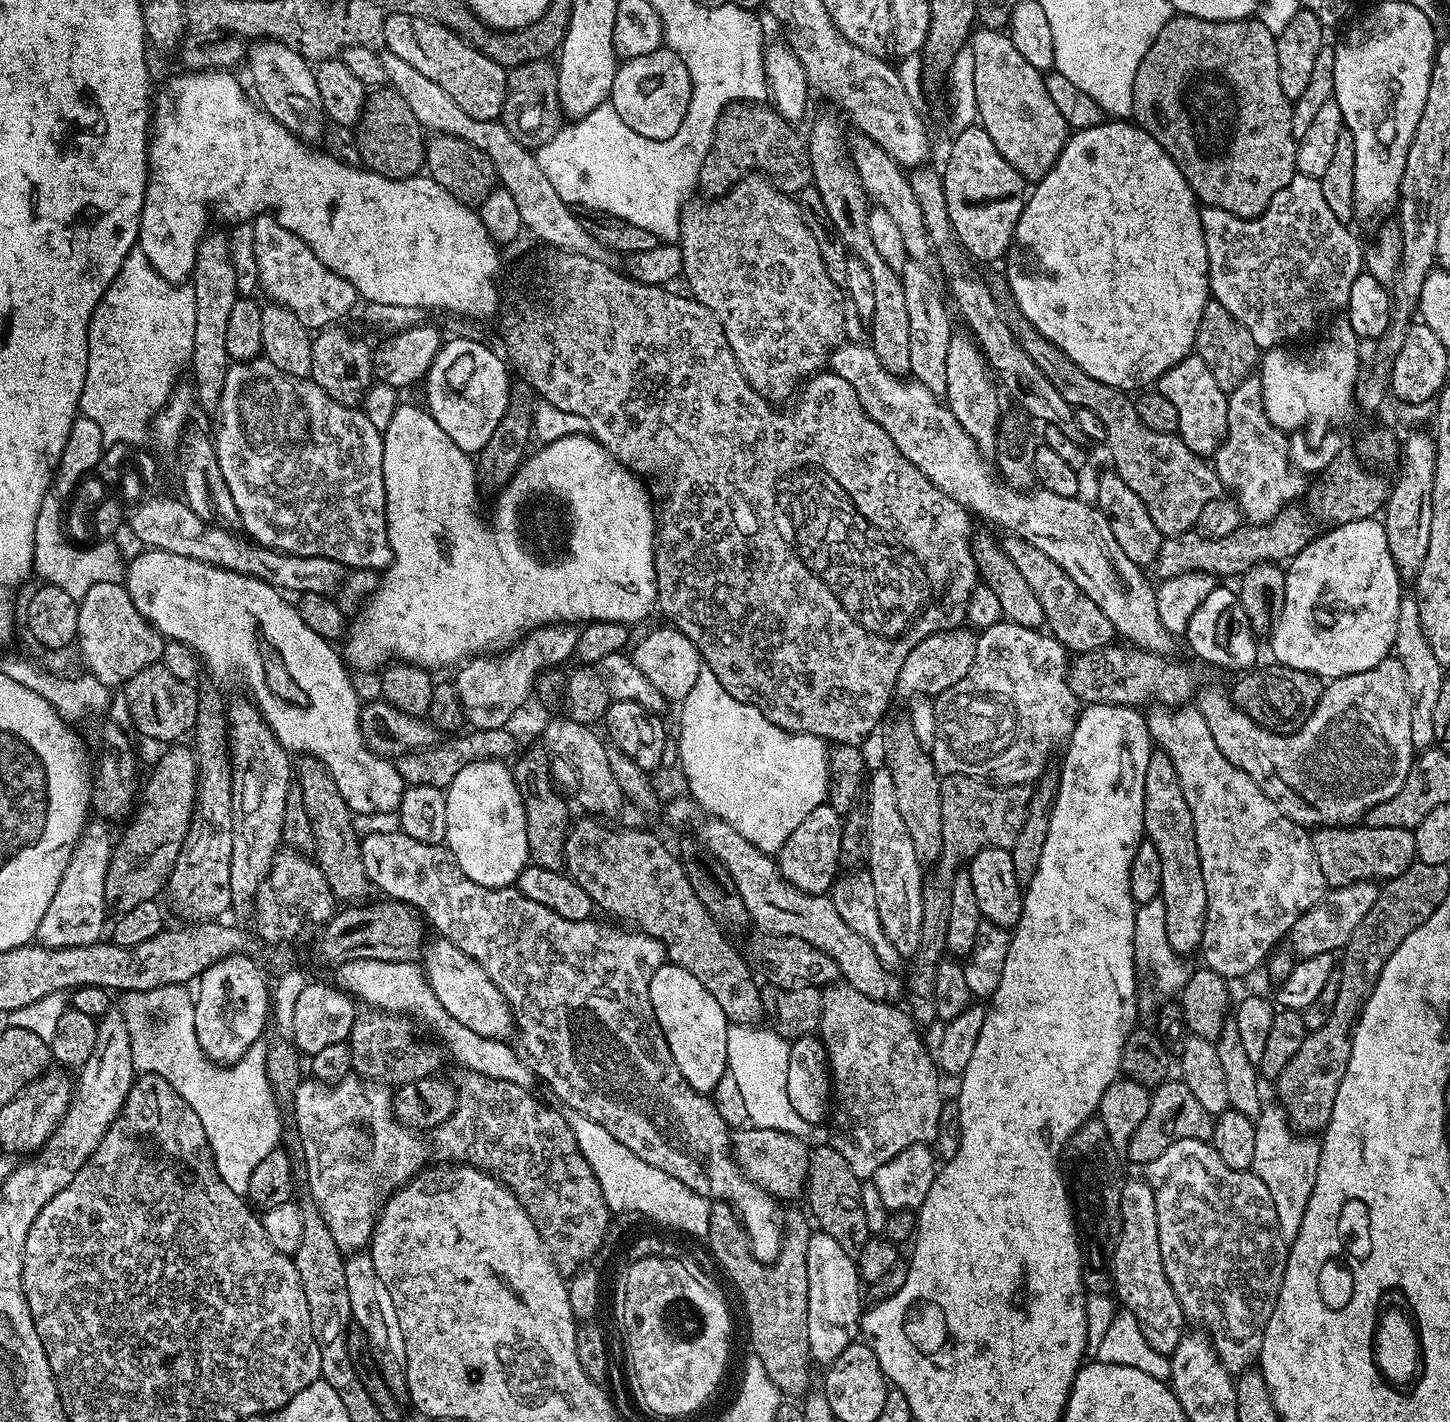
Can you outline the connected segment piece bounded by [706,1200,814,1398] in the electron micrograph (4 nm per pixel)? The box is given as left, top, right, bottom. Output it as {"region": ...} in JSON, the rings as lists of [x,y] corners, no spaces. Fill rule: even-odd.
{"region":[[[714,1200],[708,1205],[708,1234],[706,1243],[712,1256],[724,1267],[724,1272],[736,1283],[744,1299],[744,1312],[748,1315],[748,1336],[752,1339],[751,1351],[762,1362],[770,1382],[788,1398],[800,1398],[813,1387],[808,1329],[808,1295],[810,1282],[806,1282],[806,1246],[810,1228],[804,1224],[787,1225],[784,1243],[773,1264],[758,1262],[748,1245],[740,1217],[724,1200]]]}

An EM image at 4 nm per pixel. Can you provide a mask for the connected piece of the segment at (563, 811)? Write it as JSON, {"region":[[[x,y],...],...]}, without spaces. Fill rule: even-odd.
{"region":[[[537,746],[533,752],[522,756],[515,761],[517,764],[514,764],[514,775],[526,810],[528,855],[531,863],[537,864],[539,868],[549,868],[558,872],[564,868],[564,837],[568,835],[570,827],[568,804],[556,793],[556,788],[552,785],[552,776],[548,773],[549,757],[545,749]]]}

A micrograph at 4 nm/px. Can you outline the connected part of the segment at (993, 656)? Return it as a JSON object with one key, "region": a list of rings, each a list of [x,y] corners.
{"region":[[[1001,622],[990,625],[989,628],[983,629],[976,637],[976,653],[974,654],[974,666],[970,666],[970,670],[966,674],[966,678],[962,678],[962,682],[954,682],[954,686],[950,686],[941,694],[935,697],[937,732],[936,741],[930,749],[930,759],[936,765],[936,771],[944,776],[974,776],[978,780],[986,780],[1001,786],[1006,784],[1027,784],[1031,785],[1036,782],[1043,774],[1045,768],[1049,767],[1052,751],[1056,747],[1059,749],[1061,745],[1071,736],[1074,726],[1076,725],[1076,717],[1082,711],[1081,701],[1077,700],[1074,690],[1070,690],[1070,682],[1068,681],[1068,666],[1070,663],[1070,653],[1068,649],[1056,640],[1055,636],[1045,634],[1043,631],[1034,628],[1023,628],[1017,624]]]}

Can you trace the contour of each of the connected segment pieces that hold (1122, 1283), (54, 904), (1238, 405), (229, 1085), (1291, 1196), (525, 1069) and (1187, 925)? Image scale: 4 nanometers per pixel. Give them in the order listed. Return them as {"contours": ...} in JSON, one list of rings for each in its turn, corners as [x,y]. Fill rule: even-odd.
{"contours":[[[[1144,1178],[1125,1179],[1120,1186],[1120,1236],[1112,1255],[1112,1283],[1119,1303],[1138,1318],[1146,1342],[1150,1342],[1158,1354],[1171,1357],[1180,1339],[1186,1335],[1186,1317],[1162,1266],[1154,1190]]],[[[103,818],[89,819],[84,826],[80,840],[70,854],[66,870],[62,870],[62,880],[58,882],[58,890],[54,890],[54,898],[50,898],[50,906],[46,906],[46,914],[42,914],[42,922],[36,931],[36,940],[46,948],[73,948],[95,944],[105,935],[104,914],[109,911],[103,898],[107,866],[110,865],[113,837],[108,837],[109,821]]],[[[1259,375],[1248,376],[1242,386],[1228,393],[1228,429],[1214,453],[1216,476],[1227,491],[1229,488],[1230,491],[1236,492],[1234,500],[1239,505],[1241,517],[1248,524],[1268,524],[1278,513],[1296,502],[1299,496],[1301,499],[1305,495],[1306,476],[1294,467],[1289,456],[1289,447],[1289,437],[1275,428],[1266,416]]],[[[170,984],[148,992],[129,992],[123,997],[122,1011],[130,1030],[132,1066],[137,1073],[160,1076],[198,1114],[202,1130],[208,1139],[212,1167],[220,1180],[247,1197],[250,1177],[258,1162],[281,1143],[280,1108],[276,1092],[266,1074],[268,1044],[263,1039],[254,1042],[241,1060],[221,1066],[212,1063],[200,1051],[194,1024],[194,996],[182,984]],[[152,1008],[161,1008],[164,1017],[155,1020]]],[[[1279,1106],[1261,1107],[1254,1123],[1254,1162],[1250,1170],[1266,1182],[1266,1190],[1270,1190],[1270,1198],[1274,1198],[1274,1210],[1278,1210],[1280,1232],[1291,1242],[1298,1234],[1298,1226],[1302,1226],[1302,1214],[1306,1214],[1306,1202],[1310,1202],[1318,1178],[1320,1140],[1308,1134],[1294,1134],[1287,1112]]],[[[356,960],[339,965],[338,972],[339,987],[357,1001],[365,1000],[369,1009],[411,1016],[427,1025],[442,1041],[451,1059],[453,1056],[461,1064],[461,1069],[489,1076],[491,1080],[505,1080],[511,1084],[527,1085],[528,1079],[533,1079],[532,1069],[524,1063],[523,1057],[518,1055],[513,1045],[511,1048],[511,1043],[482,1038],[482,1034],[466,1030],[466,1026],[462,1026],[458,1018],[454,1018],[444,1009],[442,1002],[438,1002],[434,990],[428,984],[428,977],[424,975],[424,969],[419,963],[395,964],[386,961]]],[[[1154,750],[1146,766],[1144,787],[1144,835],[1154,842],[1162,862],[1162,886],[1159,903],[1166,914],[1166,934],[1176,955],[1188,958],[1202,942],[1206,922],[1206,882],[1202,882],[1202,862],[1198,858],[1198,842],[1194,834],[1194,818],[1186,798],[1182,798],[1182,786],[1178,774],[1163,750]]]]}

